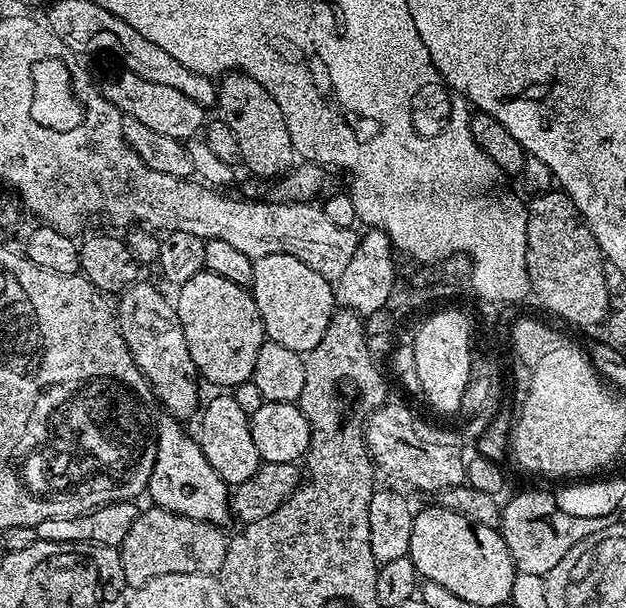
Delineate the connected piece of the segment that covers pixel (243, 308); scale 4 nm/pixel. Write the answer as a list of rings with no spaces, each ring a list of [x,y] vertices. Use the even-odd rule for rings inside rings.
[[[204,271],[178,286],[177,293],[179,298],[175,297],[173,304],[198,376],[211,385],[228,387],[252,380],[265,334],[257,303],[250,292],[219,274]]]

